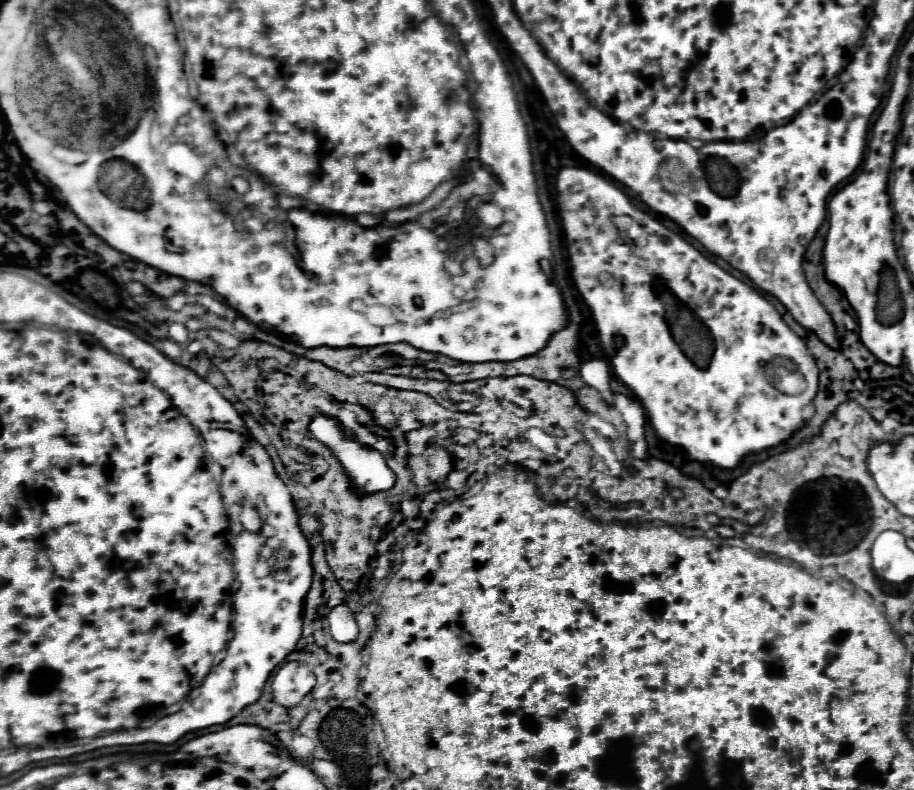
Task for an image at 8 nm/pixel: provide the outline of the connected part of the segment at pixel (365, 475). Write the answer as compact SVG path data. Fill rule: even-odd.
M317 416L311 424L309 424L311 434L321 440L325 446L329 446L333 450L333 454L337 456L337 460L343 464L343 468L347 470L347 474L351 476L353 486L363 492L363 494L371 494L371 492L381 492L381 490L389 490L395 484L395 474L389 470L389 466L385 464L385 458L371 448L361 446L353 436L343 434L343 430L337 426L335 420L325 418L325 416Z

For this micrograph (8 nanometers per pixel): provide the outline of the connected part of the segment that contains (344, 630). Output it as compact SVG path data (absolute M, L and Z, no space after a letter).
M341 604L341 606L335 606L333 610L327 615L329 624L335 624L331 626L332 637L342 643L354 641L359 633L359 628L351 612L351 608L347 608L347 604Z

